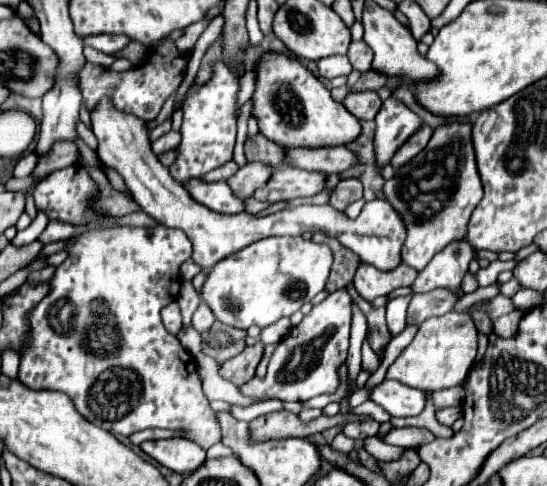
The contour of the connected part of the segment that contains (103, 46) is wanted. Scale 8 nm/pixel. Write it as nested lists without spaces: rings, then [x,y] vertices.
[[[124,34],[118,36],[92,36],[92,38],[84,38],[84,44],[102,50],[106,54],[116,54],[120,50],[124,50],[128,44],[132,42],[132,38],[126,38]]]

